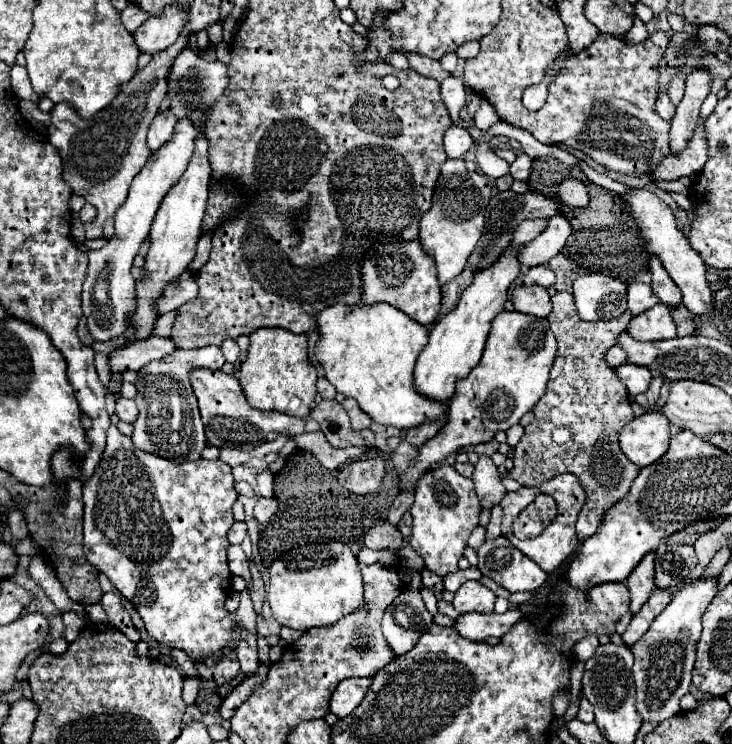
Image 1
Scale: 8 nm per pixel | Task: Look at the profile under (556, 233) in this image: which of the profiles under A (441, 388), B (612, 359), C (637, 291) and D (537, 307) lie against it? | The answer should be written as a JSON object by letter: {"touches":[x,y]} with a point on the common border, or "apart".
{"A":{"touches":[519,254]},"B":"apart","C":"apart","D":"apart"}

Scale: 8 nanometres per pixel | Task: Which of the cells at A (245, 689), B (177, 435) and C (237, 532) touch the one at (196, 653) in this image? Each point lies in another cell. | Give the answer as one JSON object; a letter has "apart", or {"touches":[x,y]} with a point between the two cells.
{"A":"apart","B":{"touches":[159,455]},"C":{"touches":[227,533]}}

